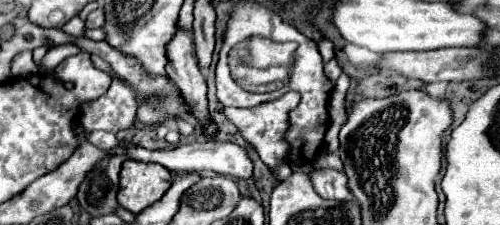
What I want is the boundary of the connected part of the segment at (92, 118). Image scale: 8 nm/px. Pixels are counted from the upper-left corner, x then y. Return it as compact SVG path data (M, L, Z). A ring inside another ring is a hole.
M91 55L91 60L95 67L109 73L113 81L107 93L103 93L99 99L87 101L80 107L80 122L85 127L87 133L97 131L97 129L107 129L107 131L121 131L129 129L135 123L135 113L137 113L137 97L135 93L121 85L114 77L112 67L98 55Z

